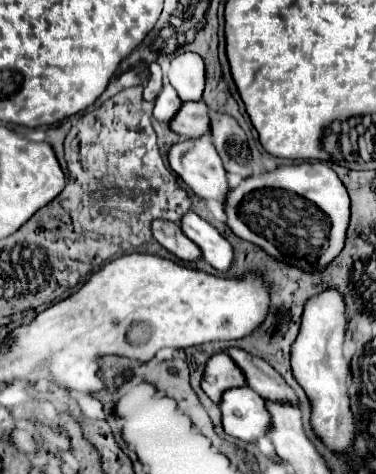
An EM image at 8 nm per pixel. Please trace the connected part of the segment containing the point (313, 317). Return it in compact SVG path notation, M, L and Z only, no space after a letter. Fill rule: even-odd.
M326 290L308 300L302 316L302 328L292 344L292 372L312 402L312 428L322 442L332 450L348 450L354 438L354 420L348 408L346 376L348 362L342 354L346 334L346 316L342 296L336 290Z

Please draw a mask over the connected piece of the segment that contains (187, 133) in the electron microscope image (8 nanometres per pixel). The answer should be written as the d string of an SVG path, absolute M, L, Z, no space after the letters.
M184 102L180 112L174 116L170 128L180 138L198 138L210 134L210 116L204 102Z

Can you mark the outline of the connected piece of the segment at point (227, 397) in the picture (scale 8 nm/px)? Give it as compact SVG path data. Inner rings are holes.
M250 386L244 388L232 388L226 390L222 396L222 424L224 424L224 432L232 438L244 440L244 442L256 442L258 438L268 434L268 426L270 426L270 412L266 410L266 402L262 398L258 398L258 394L254 390L250 390Z

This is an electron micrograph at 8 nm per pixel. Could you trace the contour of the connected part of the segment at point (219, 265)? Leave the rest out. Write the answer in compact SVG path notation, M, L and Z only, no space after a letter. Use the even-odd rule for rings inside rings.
M188 212L182 218L184 234L202 250L204 260L216 268L218 272L228 272L234 264L234 250L230 242L206 220L202 220L198 214Z

